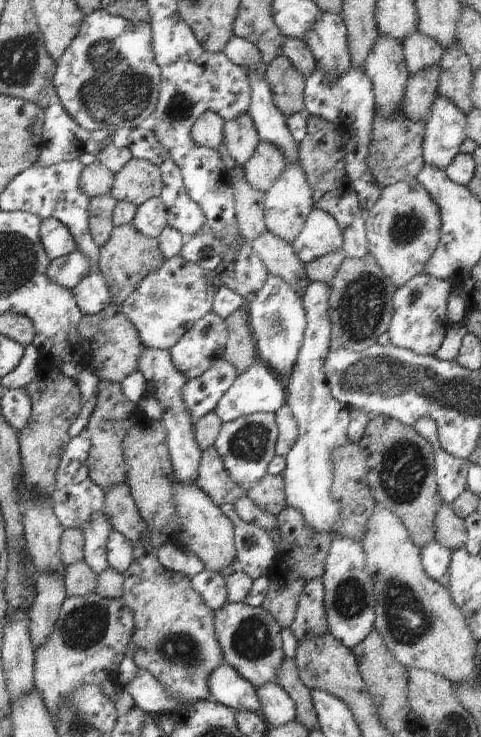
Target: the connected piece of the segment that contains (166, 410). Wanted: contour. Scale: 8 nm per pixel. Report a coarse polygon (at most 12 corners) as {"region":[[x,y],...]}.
{"region":[[146,347],[137,370],[163,410],[174,478],[197,484],[201,450],[168,349]]}

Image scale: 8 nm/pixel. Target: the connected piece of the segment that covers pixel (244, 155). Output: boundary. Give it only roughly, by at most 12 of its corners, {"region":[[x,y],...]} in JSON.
{"region":[[248,113],[224,120],[223,143],[238,166],[260,141]]}

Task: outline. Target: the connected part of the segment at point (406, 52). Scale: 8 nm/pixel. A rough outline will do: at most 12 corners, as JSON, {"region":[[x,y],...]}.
{"region":[[419,30],[404,38],[411,75],[438,65],[445,51]]}

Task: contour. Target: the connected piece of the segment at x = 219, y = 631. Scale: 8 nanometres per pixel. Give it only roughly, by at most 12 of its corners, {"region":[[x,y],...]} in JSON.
{"region":[[260,607],[214,611],[223,660],[249,683],[276,683],[281,626]]}

